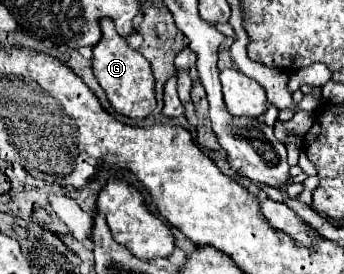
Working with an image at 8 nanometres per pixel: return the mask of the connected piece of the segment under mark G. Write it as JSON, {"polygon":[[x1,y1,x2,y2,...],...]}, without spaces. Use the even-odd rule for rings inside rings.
{"polygon":[[104,18,100,22,102,28,102,40,94,46,94,76,100,82,100,86,104,88,110,104,116,108,118,114,124,114,128,118,146,118,154,106,154,74,150,68,150,62,138,52,132,50,126,40,116,32,114,22]]}

